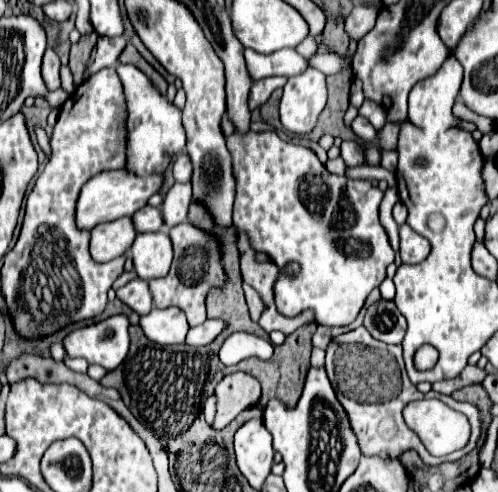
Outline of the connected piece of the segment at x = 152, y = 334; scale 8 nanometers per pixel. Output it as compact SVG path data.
M154 308L150 314L140 318L140 326L148 340L156 344L184 344L190 330L184 312L180 308Z

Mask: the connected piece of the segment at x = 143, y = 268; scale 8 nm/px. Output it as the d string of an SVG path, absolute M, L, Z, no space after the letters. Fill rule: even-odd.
M168 232L138 234L132 244L132 258L140 278L152 280L166 276L172 264L172 242Z

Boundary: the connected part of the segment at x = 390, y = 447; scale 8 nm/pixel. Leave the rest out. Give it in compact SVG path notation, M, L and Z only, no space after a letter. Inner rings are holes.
M356 328L352 332L346 332L346 334L332 338L332 344L328 344L328 348L326 348L326 372L328 372L328 378L330 378L336 394L338 394L338 400L342 402L344 410L350 416L352 428L358 436L360 450L366 456L372 456L372 454L400 456L406 450L416 450L420 454L420 458L424 460L424 464L438 466L444 462L456 462L456 460L464 458L478 444L478 438L482 434L480 408L470 402L456 402L450 396L436 394L434 390L430 390L428 394L420 394L406 376L404 360L402 360L402 346L388 346L388 344L372 338L372 334L368 334L366 328ZM420 398L438 398L444 404L448 404L452 410L466 414L472 424L472 430L474 430L468 446L464 446L462 450L458 450L454 454L442 456L442 458L432 456L426 450L426 446L422 444L422 440L418 440L416 432L412 432L406 426L406 422L402 422L402 408L408 402L420 400Z

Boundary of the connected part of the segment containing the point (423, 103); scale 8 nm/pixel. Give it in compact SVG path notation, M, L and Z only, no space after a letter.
M452 54L440 66L440 70L436 74L432 74L430 78L420 80L412 88L410 100L408 100L408 120L414 126L420 126L422 130L428 130L428 132L442 132L450 126L456 126L458 118L452 116L452 108L460 92L460 84L462 84L462 64Z

